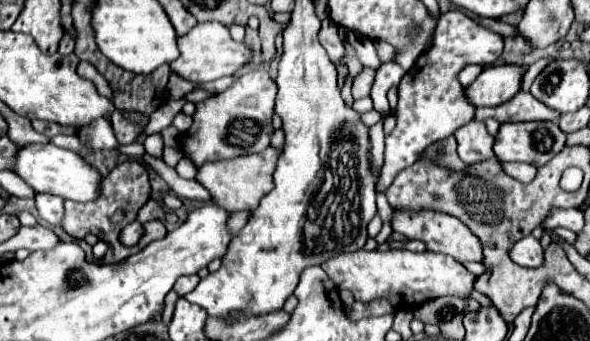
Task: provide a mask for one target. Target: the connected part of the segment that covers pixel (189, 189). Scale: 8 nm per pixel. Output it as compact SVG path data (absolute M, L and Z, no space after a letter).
M144 154L142 162L146 166L150 166L160 178L164 178L164 182L176 192L178 198L190 198L190 200L196 200L196 202L210 202L210 194L208 194L206 188L202 188L196 180L180 178L174 168L170 168L162 162L162 158L154 158L154 156Z

